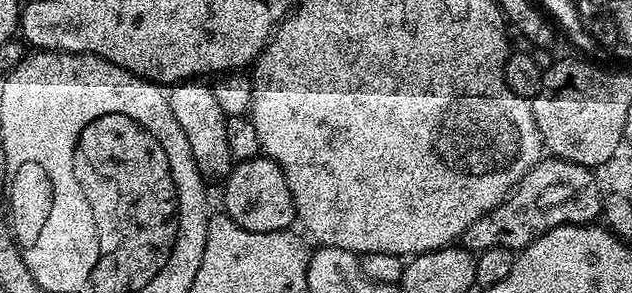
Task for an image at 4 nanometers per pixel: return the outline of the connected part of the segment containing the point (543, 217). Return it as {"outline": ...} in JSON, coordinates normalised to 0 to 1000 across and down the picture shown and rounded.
{"outline":[[[864,536],[842,570],[796,689],[734,785],[728,829],[748,863],[772,846],[824,857],[873,778],[889,765],[937,761],[951,724],[953,679],[938,580],[894,543]]]}

